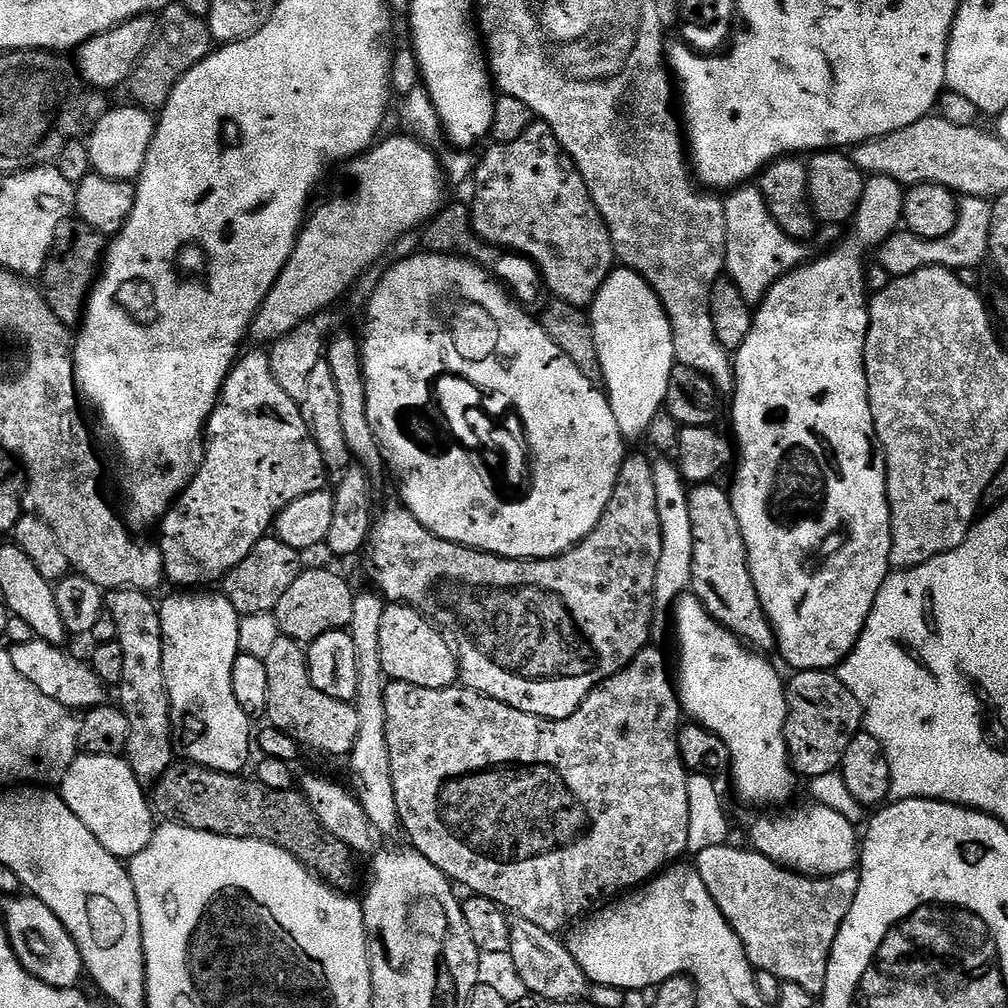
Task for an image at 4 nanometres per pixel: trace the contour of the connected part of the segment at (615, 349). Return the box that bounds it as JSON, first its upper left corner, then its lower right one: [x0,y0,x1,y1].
[590,267,676,442]

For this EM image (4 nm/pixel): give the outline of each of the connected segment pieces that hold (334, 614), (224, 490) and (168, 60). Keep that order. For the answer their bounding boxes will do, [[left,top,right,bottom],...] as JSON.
[[274,568,354,646],[158,351,325,590],[130,2,214,114]]

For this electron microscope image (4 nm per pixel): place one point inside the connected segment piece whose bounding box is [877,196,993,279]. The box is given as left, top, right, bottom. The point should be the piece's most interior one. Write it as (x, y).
(967, 246)

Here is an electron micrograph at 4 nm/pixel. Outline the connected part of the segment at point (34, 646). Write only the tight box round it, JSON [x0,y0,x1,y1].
[9,639,106,710]

